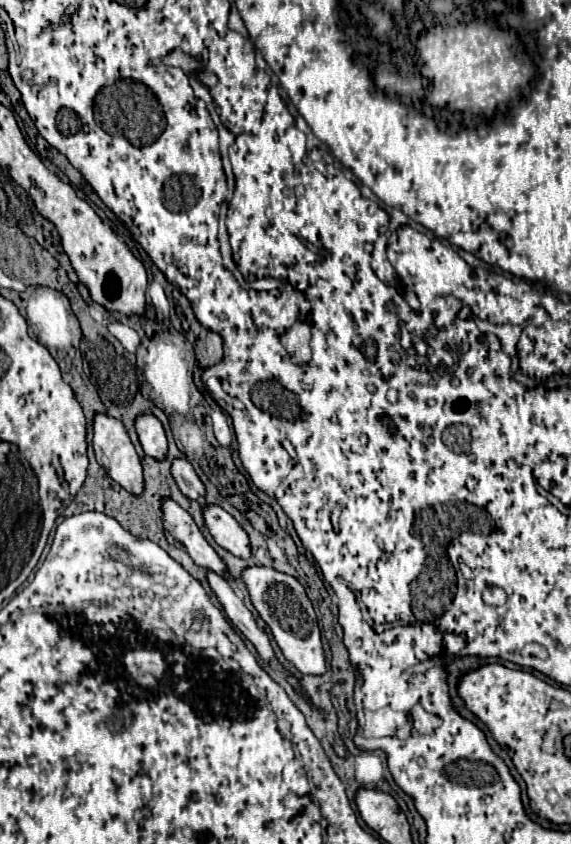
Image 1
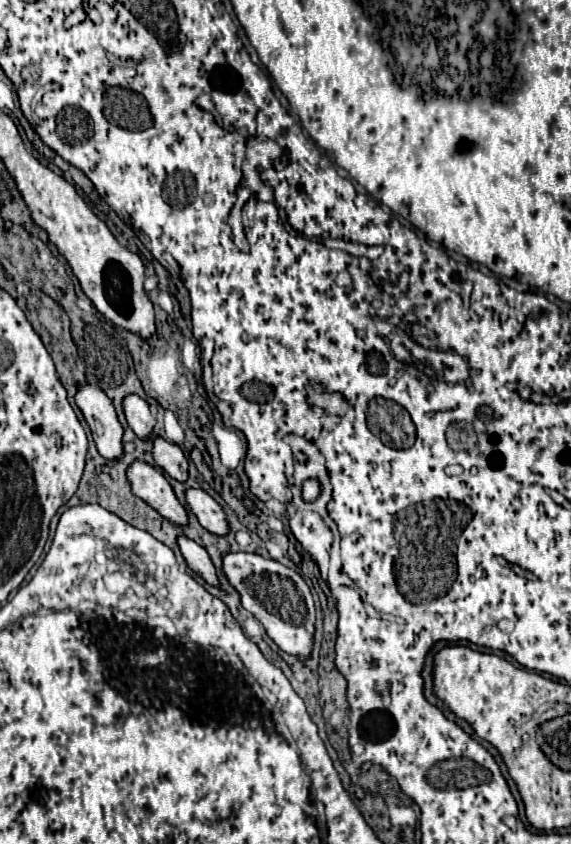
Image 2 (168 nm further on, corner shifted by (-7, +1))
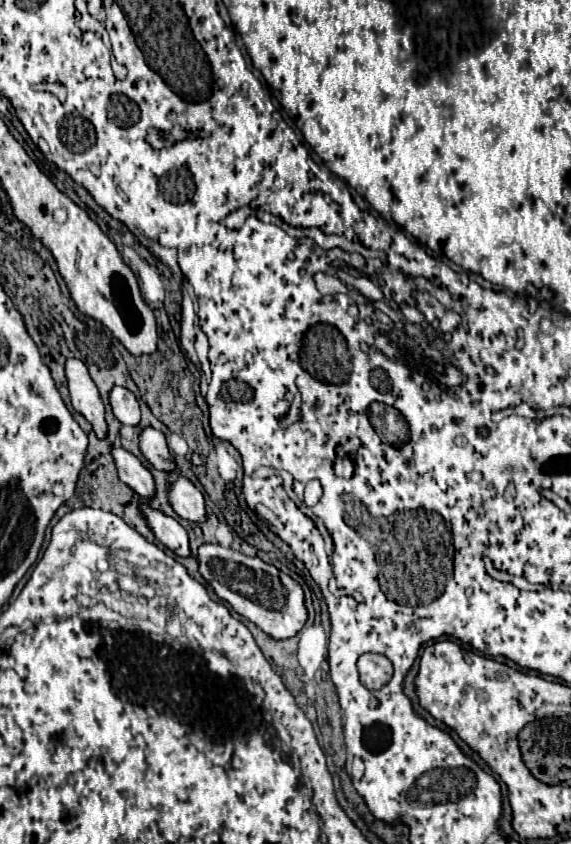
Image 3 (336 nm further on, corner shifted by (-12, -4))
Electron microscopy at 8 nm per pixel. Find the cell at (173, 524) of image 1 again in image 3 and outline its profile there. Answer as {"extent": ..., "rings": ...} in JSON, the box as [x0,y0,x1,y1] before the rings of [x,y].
{"extent":[111,446,153,498],"rings":[[[111,446],[111,456],[115,460],[119,478],[135,490],[135,494],[139,494],[141,498],[149,498],[153,496],[153,476],[151,472],[141,464],[141,460],[137,456],[133,456],[131,452],[127,452],[121,446]]]}

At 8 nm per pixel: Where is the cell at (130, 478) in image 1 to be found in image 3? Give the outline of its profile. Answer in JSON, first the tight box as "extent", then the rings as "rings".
{"extent":[65,358,107,438],"rings":[[[67,358],[65,376],[67,376],[67,386],[69,386],[73,408],[81,412],[93,424],[93,430],[97,432],[99,438],[105,438],[107,426],[105,426],[103,402],[99,398],[95,382],[91,380],[87,372],[87,366],[79,358]]]}

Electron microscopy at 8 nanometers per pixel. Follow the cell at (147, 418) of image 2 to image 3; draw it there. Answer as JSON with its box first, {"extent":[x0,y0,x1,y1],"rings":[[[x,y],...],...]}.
{"extent":[109,386,141,426],"rings":[[[113,386],[109,392],[109,404],[115,414],[115,418],[121,424],[137,426],[141,422],[141,412],[139,412],[139,402],[133,392],[129,392],[123,386]]]}

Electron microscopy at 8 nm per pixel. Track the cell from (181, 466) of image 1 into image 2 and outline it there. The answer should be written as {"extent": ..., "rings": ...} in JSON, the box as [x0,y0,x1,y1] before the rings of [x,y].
{"extent":[154,437,188,481],"rings":[[[162,437],[154,439],[154,461],[176,481],[188,481],[188,459],[184,457],[182,449],[174,443],[164,441]]]}

